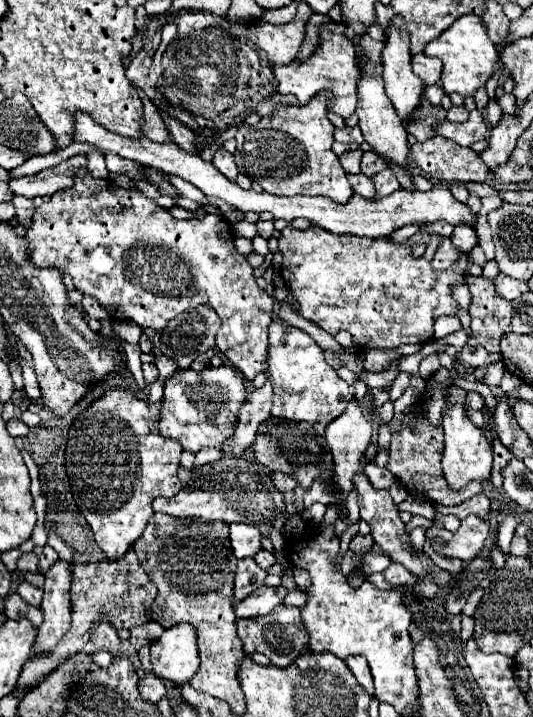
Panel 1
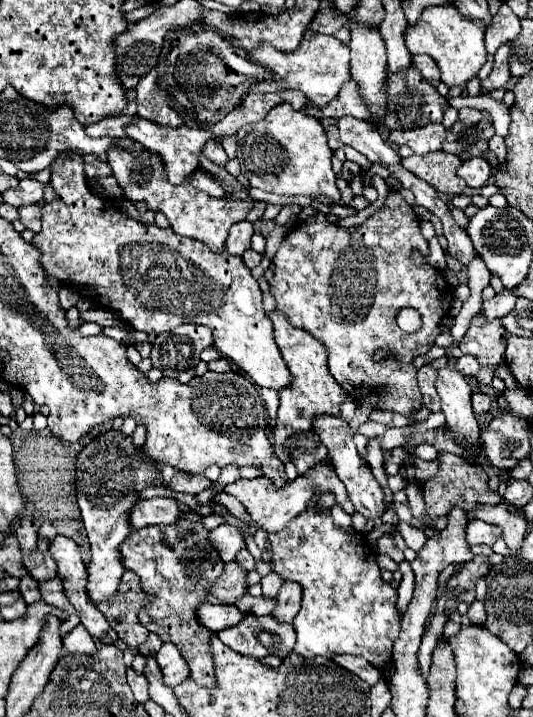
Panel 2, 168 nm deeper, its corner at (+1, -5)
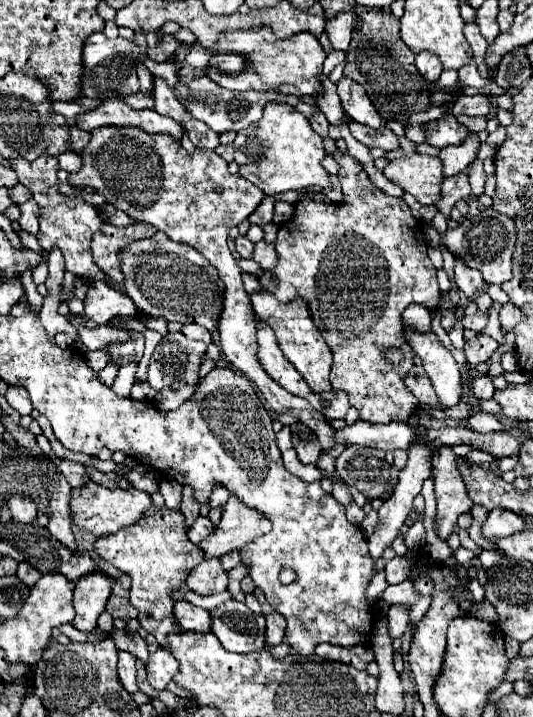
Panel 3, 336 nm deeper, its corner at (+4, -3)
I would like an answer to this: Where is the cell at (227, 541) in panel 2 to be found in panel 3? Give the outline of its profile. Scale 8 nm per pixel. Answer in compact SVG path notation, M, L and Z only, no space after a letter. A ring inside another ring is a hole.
M198 517L194 521L194 525L188 529L188 539L194 545L200 545L202 541L206 541L212 533L216 533L216 525L208 519L208 517Z

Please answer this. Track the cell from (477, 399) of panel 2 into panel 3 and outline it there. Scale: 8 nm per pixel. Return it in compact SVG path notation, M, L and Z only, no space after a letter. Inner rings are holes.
M480 375L474 383L472 383L472 391L476 399L492 399L492 393L496 391L492 385L492 379L488 375Z

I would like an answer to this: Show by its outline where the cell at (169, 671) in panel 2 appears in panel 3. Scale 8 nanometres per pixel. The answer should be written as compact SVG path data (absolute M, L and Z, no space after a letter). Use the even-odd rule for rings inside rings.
M158 649L150 655L148 661L148 681L156 691L166 689L166 685L172 681L172 677L178 673L178 661L168 649Z

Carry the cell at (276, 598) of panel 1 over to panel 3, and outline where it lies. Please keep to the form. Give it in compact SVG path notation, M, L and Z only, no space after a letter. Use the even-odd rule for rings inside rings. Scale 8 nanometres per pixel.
M178 601L176 603L176 617L182 627L182 631L210 631L212 625L212 615L208 609L196 607L188 601Z

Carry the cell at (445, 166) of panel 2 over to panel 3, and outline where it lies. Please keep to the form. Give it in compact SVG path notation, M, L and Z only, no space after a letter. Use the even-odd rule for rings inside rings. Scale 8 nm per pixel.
M412 155L394 159L386 165L384 175L416 197L422 205L436 205L436 201L442 195L442 161L440 157L430 155Z

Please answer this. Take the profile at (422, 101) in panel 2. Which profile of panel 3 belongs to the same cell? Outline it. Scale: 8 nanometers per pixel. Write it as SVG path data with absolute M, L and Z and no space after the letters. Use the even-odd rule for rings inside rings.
M356 9L362 17L362 27L354 33L352 45L346 51L348 63L344 75L352 77L366 89L370 101L384 121L398 121L406 127L412 113L420 113L430 107L430 83L420 77L414 65L414 53L400 39L398 19L392 13L380 9Z

